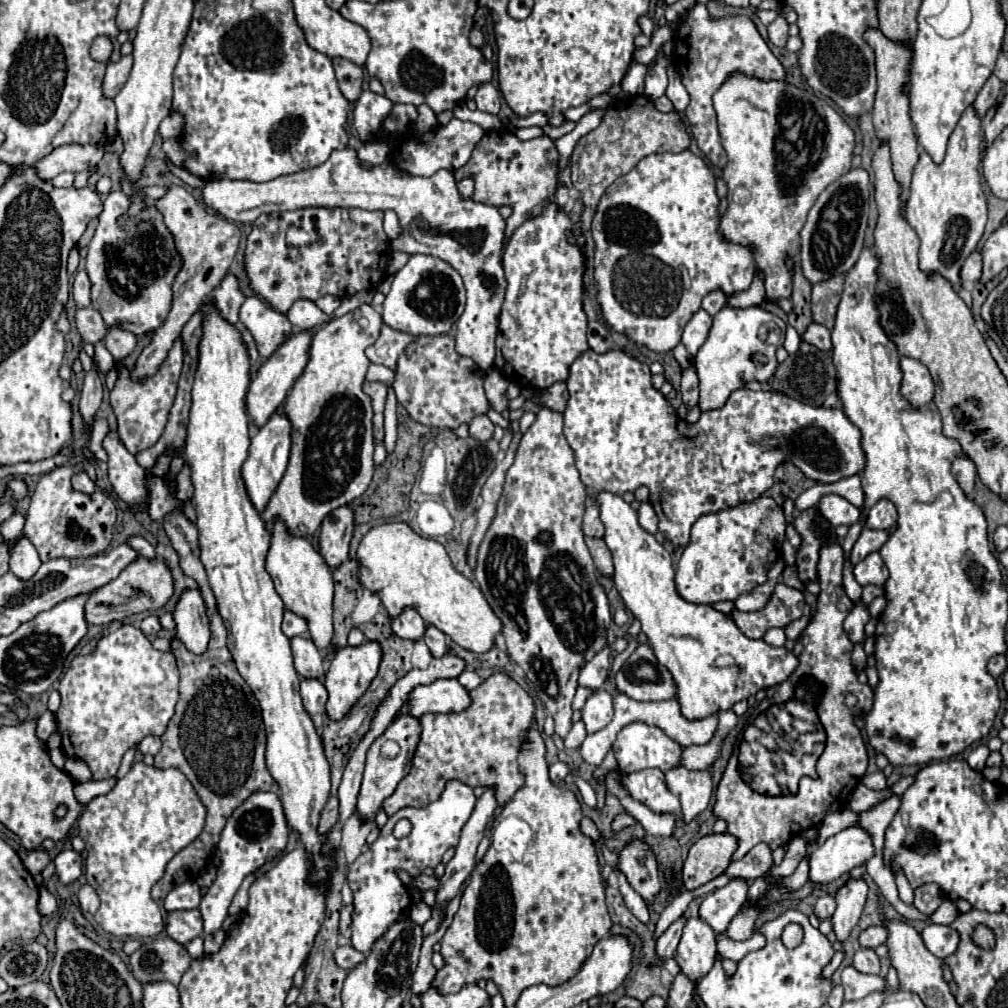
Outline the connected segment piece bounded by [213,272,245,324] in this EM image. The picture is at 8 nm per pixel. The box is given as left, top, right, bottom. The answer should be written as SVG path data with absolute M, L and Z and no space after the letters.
M229 272L229 274L221 280L221 284L213 290L213 294L215 294L215 304L219 306L223 318L229 320L231 324L237 324L237 322L239 322L237 314L239 314L239 308L241 308L241 304L243 304L243 300L245 300L243 292L239 290L239 280L237 280L237 276L233 276L233 274Z

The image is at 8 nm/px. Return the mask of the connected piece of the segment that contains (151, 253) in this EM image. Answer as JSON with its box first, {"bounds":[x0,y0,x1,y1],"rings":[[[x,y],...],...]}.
{"bounds":[87,192,181,336],"rings":[[[111,192],[103,202],[99,224],[87,252],[87,274],[91,278],[91,304],[103,316],[105,328],[115,326],[143,336],[157,330],[171,308],[171,284],[181,268],[181,256],[175,248],[173,236],[163,224],[163,216],[153,204],[135,216],[127,218],[125,226],[117,224],[117,218],[129,208],[129,196],[123,192]]]}

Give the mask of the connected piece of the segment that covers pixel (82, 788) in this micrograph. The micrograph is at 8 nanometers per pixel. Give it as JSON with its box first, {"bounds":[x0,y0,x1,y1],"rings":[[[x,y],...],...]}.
{"bounds":[73,778,117,806],"rings":[[[107,778],[107,780],[99,780],[99,782],[95,782],[95,780],[77,782],[73,786],[73,794],[81,806],[87,806],[87,802],[91,802],[93,798],[107,794],[115,786],[115,782],[117,782],[117,778]]]}

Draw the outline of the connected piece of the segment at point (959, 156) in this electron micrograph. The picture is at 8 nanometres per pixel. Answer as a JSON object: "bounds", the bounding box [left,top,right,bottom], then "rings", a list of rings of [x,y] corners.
{"bounds":[905,106,987,284],"rings":[[[969,106],[949,136],[945,160],[941,164],[935,164],[931,156],[921,150],[909,186],[905,218],[921,240],[919,268],[925,272],[937,270],[953,284],[959,282],[961,264],[975,250],[987,222],[987,202],[981,190],[979,162],[981,118],[975,118],[975,108]]]}

